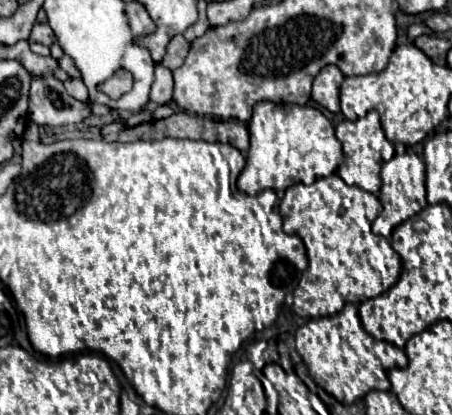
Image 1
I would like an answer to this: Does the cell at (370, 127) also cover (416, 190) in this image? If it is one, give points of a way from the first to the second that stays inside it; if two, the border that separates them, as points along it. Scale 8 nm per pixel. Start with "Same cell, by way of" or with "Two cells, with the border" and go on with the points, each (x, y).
Two cells, with the border (378, 195), (382, 186), (380, 177), (382, 165), (390, 161), (397, 154), (398, 150)

